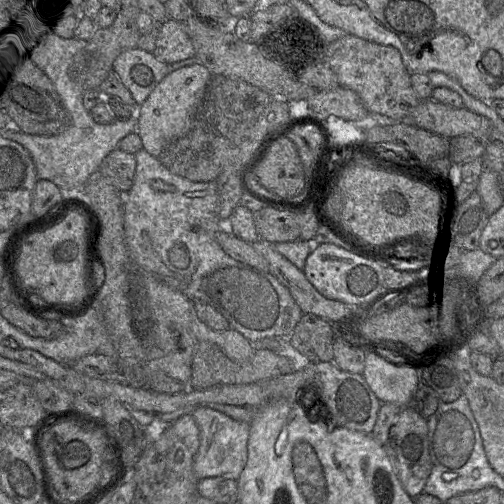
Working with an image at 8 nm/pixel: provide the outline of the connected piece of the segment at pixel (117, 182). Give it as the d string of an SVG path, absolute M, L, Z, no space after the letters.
M117 147L103 159L99 172L122 194L127 194L134 182L135 156Z

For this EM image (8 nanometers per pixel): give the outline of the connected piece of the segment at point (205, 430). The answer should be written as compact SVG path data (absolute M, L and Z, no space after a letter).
M198 407L191 414L200 430L200 444L193 461L195 476L199 480L222 476L237 481L248 459L249 423L237 421L210 407Z

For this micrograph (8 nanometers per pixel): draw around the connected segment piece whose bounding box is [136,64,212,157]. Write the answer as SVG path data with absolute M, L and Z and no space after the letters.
M194 64L171 71L157 84L140 105L136 132L142 140L143 149L158 157L172 140L189 131L211 76L204 65Z

